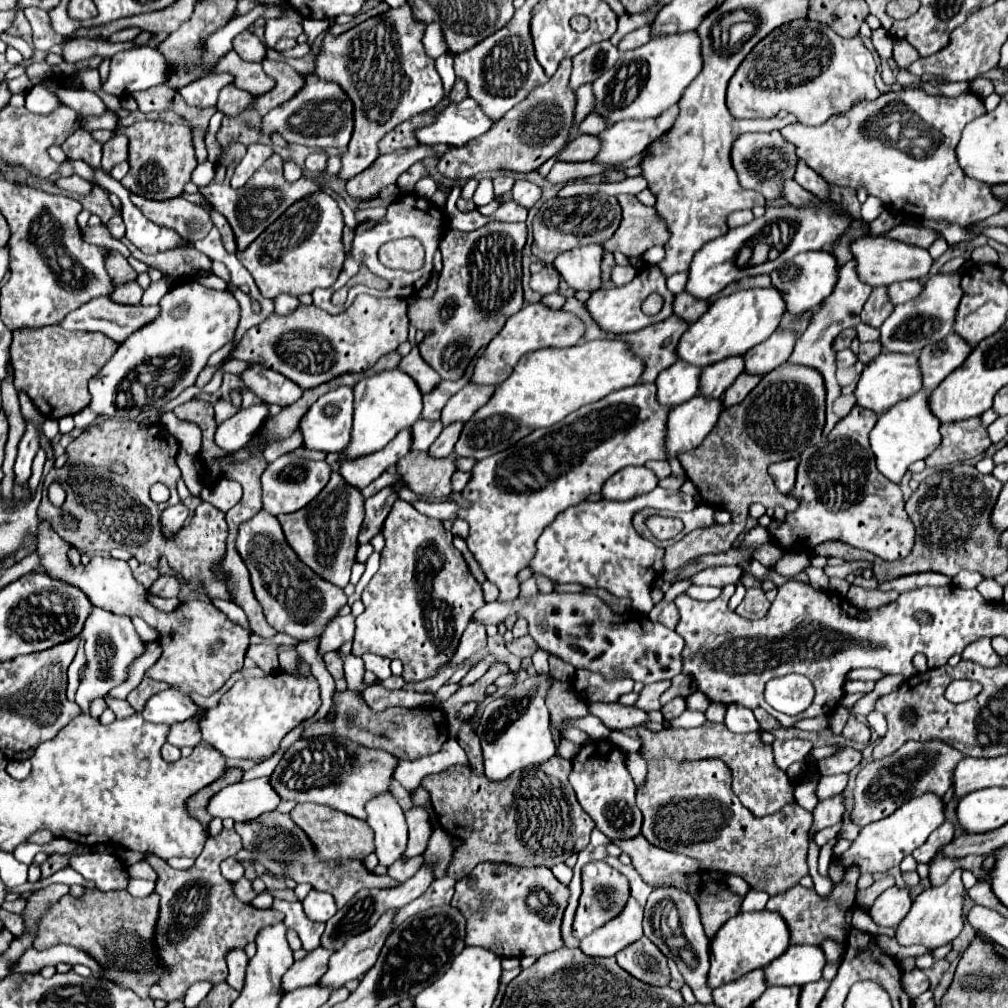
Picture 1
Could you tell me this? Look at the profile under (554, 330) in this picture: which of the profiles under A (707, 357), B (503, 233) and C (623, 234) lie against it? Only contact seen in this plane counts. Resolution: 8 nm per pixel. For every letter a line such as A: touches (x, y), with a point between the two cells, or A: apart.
A: apart
B: touches (504, 324)
C: apart

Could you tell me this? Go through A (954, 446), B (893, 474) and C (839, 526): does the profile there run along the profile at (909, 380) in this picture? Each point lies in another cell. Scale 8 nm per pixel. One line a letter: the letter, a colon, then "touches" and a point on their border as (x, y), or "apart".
A: apart
B: touches (900, 400)
C: touches (868, 408)

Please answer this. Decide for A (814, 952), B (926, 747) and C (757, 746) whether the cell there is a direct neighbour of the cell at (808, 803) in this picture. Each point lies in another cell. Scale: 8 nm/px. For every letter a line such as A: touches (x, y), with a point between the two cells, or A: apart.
A: apart
B: apart
C: touches (793, 794)

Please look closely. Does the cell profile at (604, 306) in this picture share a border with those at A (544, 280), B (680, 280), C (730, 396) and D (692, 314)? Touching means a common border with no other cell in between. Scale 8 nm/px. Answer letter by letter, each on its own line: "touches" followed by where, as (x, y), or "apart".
A: apart
B: touches (668, 288)
C: apart
D: touches (672, 304)

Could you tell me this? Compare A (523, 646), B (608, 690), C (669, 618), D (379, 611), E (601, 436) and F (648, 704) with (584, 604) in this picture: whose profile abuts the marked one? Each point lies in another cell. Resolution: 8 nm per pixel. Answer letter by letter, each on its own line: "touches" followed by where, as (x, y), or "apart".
A: touches (533, 640)
B: touches (602, 676)
C: touches (660, 622)
D: touches (477, 609)
E: touches (508, 600)
F: touches (656, 681)

